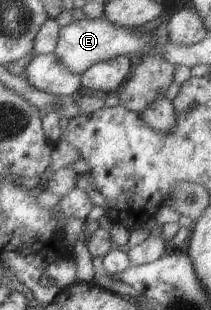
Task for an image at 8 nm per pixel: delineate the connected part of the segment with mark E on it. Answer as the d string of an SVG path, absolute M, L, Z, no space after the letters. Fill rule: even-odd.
M101 17L98 19L87 19L72 21L63 26L59 31L59 39L54 50L56 58L74 74L81 74L88 70L96 62L116 58L125 54L136 54L140 56L154 46L154 40L148 34L140 34L133 28L122 28L118 24L112 24L110 20Z

